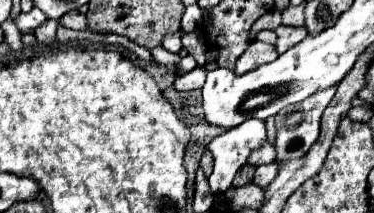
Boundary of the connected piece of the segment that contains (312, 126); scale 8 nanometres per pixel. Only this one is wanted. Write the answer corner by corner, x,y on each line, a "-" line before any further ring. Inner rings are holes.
335,88
315,92
313,96
305,98
303,102
283,108
275,116
277,162
297,160
309,152
309,148
319,138
321,116
333,96
335,96

